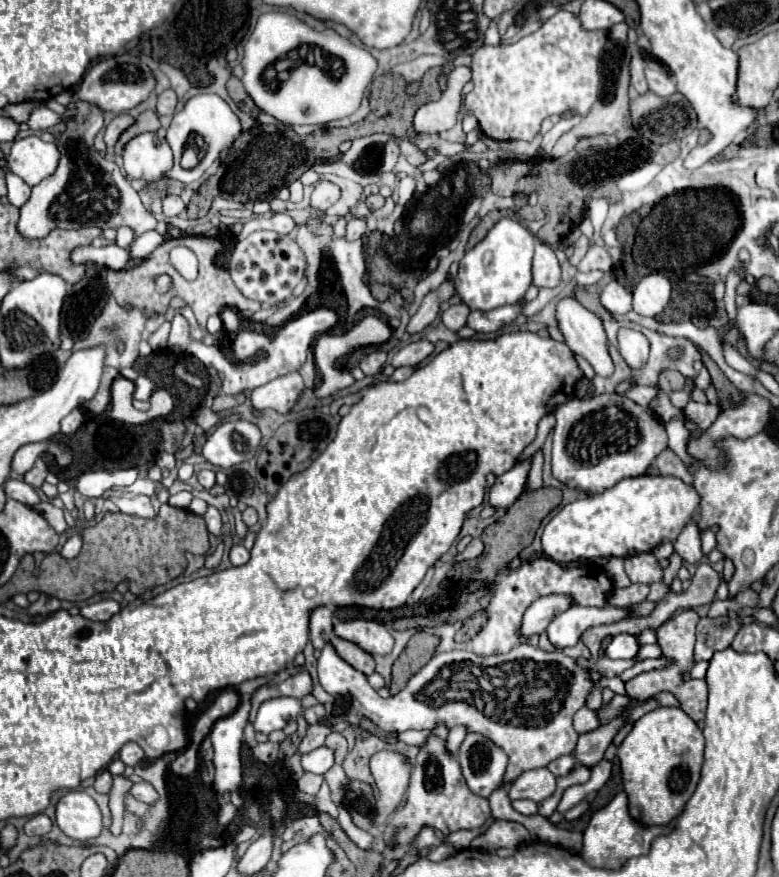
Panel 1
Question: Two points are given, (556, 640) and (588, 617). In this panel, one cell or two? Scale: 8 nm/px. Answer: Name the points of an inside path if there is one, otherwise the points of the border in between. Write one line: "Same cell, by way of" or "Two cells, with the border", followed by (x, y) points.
Same cell, by way of (571, 620)

